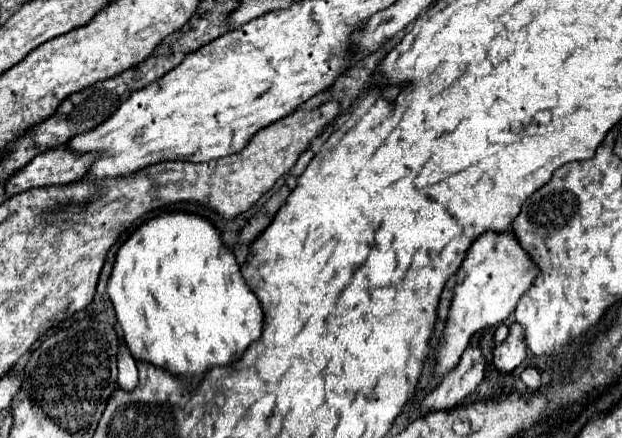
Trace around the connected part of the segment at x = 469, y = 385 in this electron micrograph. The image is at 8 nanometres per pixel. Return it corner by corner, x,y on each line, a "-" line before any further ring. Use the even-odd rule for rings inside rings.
469,345
457,367
445,375
439,387
435,387
425,399
423,399
423,413
439,411
439,409
451,409
459,405
467,395
471,395
479,383
485,377
485,365
487,359
479,345

